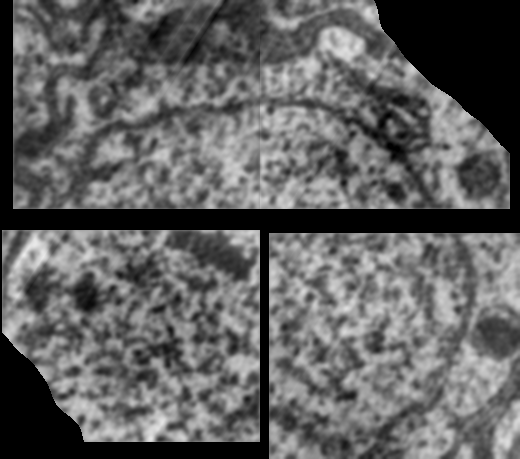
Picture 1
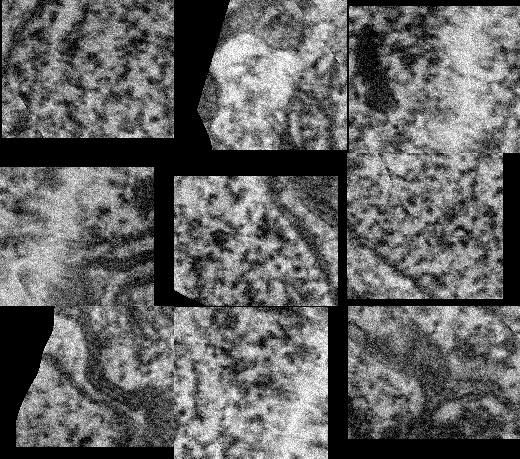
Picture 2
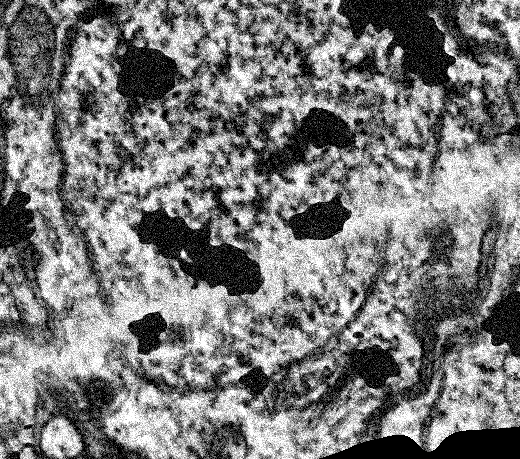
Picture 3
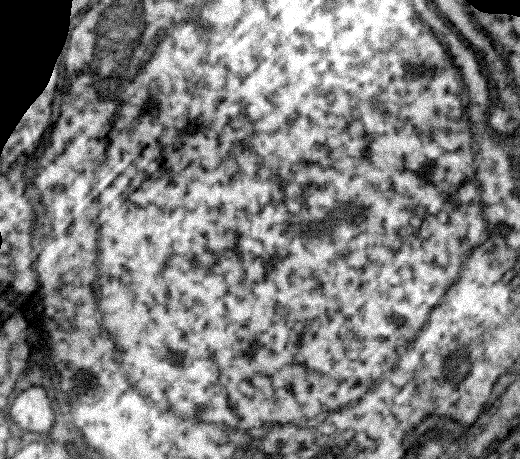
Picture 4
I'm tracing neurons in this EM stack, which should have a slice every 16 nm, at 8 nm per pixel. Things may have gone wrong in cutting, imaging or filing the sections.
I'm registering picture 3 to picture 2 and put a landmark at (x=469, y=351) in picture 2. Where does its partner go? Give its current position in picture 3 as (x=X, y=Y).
(x=486, y=125)

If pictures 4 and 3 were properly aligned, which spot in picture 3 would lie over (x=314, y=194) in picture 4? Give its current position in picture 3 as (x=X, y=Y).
(x=273, y=125)

